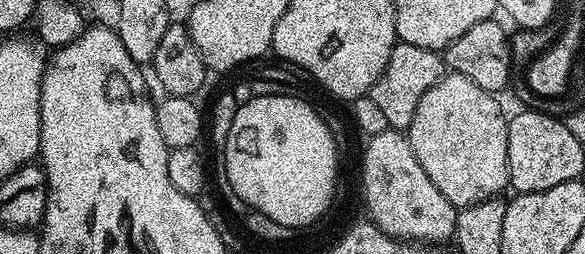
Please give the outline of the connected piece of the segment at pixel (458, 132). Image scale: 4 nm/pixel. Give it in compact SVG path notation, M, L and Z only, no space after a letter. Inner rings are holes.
M445 74L440 81L426 94L422 94L422 100L418 102L418 110L414 110L414 122L406 130L410 146L414 150L414 158L418 158L418 166L426 170L426 175L451 204L457 209L481 203L492 197L499 197L503 188L509 187L508 182L508 121L504 116L500 104L495 95L482 86L474 86L470 78L462 78L455 74Z

